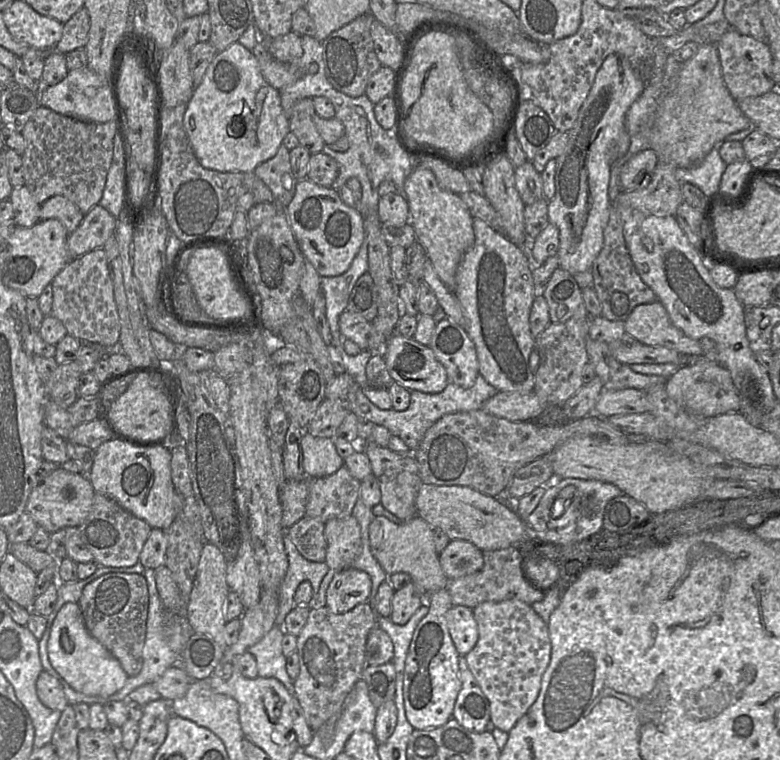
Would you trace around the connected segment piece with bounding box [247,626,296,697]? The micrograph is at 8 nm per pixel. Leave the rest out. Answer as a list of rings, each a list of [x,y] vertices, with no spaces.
[[[274,626],[258,643],[247,649],[256,660],[258,676],[272,677],[279,680],[296,697],[294,680],[286,671],[286,656],[282,651],[282,639],[285,632]]]

